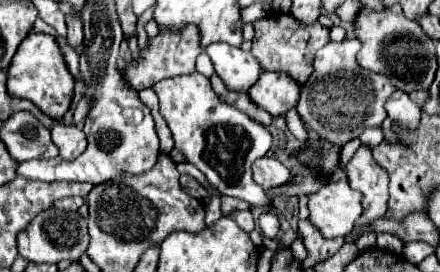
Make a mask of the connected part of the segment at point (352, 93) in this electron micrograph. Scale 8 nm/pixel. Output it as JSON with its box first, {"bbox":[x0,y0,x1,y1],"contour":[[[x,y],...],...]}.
{"bbox":[295,39,395,145],"contour":[[[345,39],[341,43],[329,43],[315,55],[315,71],[311,79],[301,87],[301,99],[295,109],[303,117],[307,129],[315,131],[327,141],[345,145],[361,135],[365,127],[377,127],[385,119],[385,101],[391,97],[395,87],[389,77],[361,69],[355,61],[355,47],[361,47],[357,39]]]}

